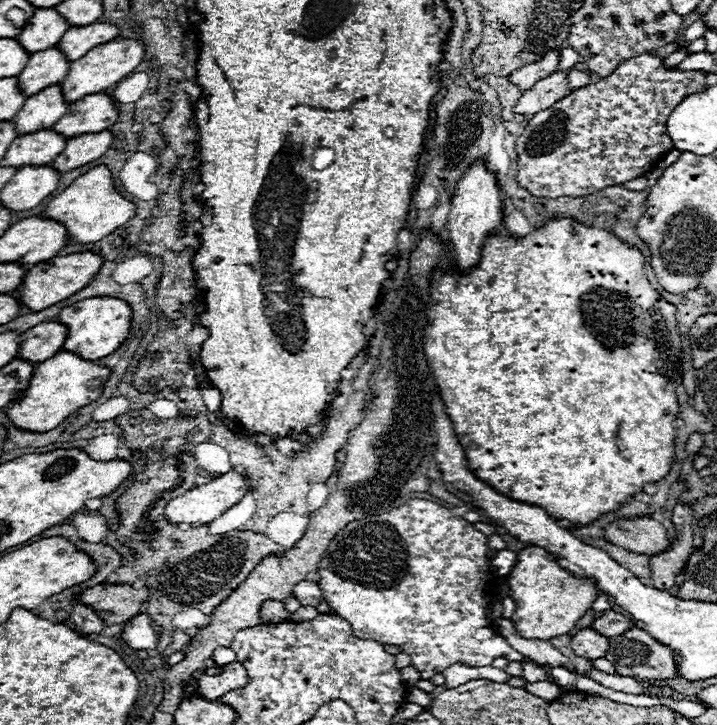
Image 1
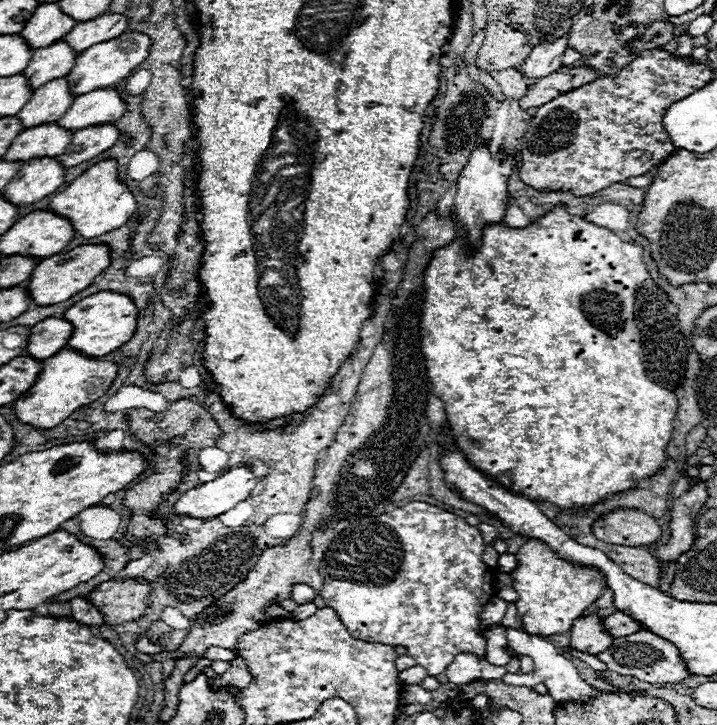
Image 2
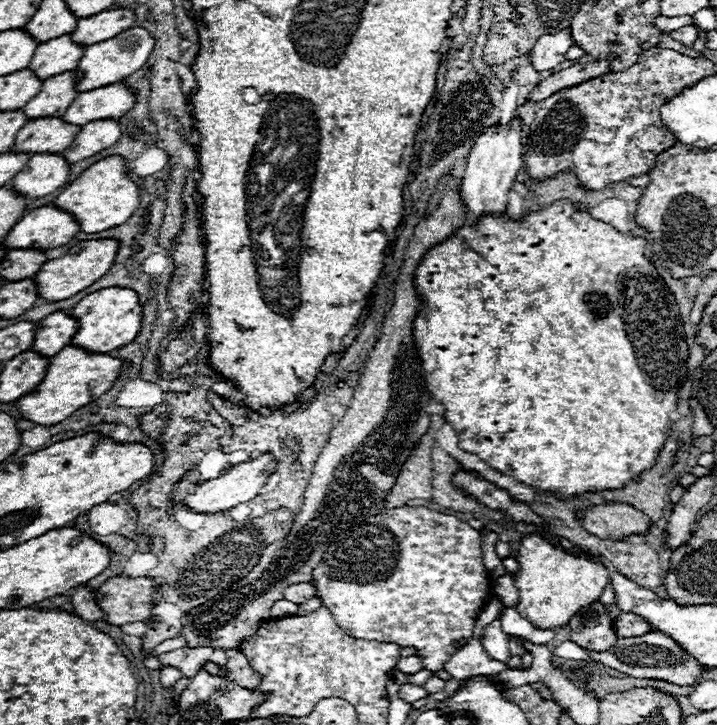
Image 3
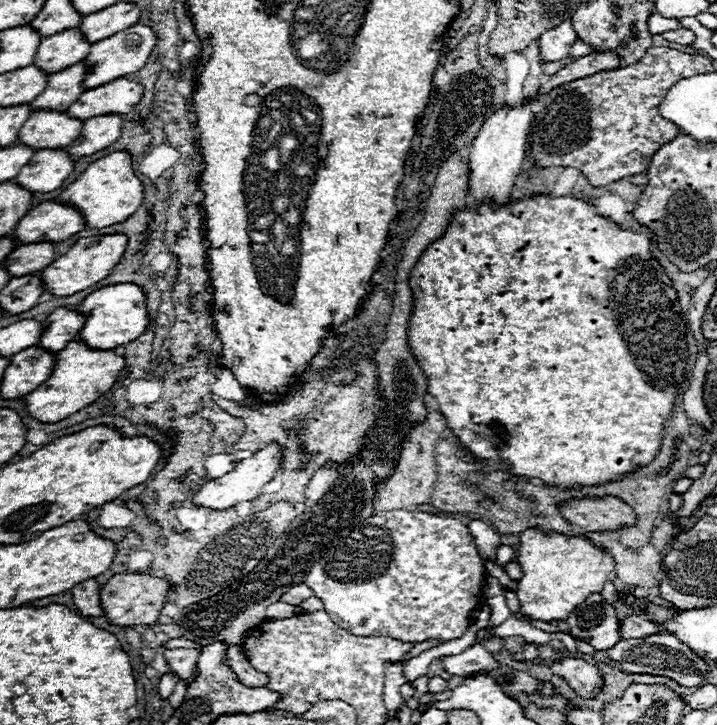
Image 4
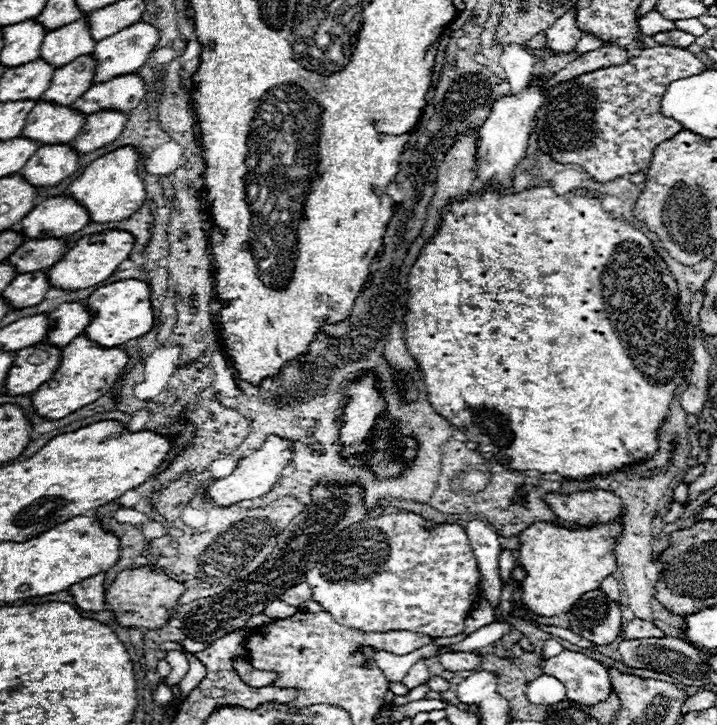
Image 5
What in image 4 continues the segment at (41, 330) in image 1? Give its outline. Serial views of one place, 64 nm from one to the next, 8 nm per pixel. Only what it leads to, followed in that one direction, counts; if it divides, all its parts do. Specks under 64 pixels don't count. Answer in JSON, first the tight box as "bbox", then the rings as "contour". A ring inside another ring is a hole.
{"bbox":[38,308,82,352],"contour":[[[56,308],[44,320],[44,332],[38,346],[46,352],[60,352],[82,330],[82,314],[68,308]]]}

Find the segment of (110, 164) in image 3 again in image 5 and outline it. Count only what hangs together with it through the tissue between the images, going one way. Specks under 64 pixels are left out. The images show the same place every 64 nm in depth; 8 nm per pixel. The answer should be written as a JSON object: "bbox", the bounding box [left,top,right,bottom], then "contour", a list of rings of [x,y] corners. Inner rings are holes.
{"bbox":[66,148,146,224],"contour":[[[120,148],[114,150],[98,160],[94,160],[66,190],[66,196],[72,196],[80,206],[88,210],[90,222],[106,224],[106,222],[118,222],[132,216],[142,202],[146,200],[144,182],[136,174],[136,162],[138,152],[134,148]]]}

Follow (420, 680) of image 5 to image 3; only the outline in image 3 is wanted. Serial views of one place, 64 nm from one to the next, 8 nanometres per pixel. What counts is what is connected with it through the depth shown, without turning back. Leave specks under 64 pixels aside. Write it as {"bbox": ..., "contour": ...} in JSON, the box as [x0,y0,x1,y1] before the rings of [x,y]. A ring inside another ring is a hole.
{"bbox":[396,656,422,674],"contour":[[[418,656],[400,658],[398,664],[396,664],[396,668],[398,668],[400,672],[404,672],[404,674],[414,674],[414,672],[422,670],[422,658],[418,658]]]}

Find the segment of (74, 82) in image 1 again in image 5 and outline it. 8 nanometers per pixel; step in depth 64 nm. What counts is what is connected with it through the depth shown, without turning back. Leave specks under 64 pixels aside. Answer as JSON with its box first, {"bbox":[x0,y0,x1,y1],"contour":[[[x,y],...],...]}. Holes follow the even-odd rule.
{"bbox":[92,22,160,84],"contour":[[[138,22],[106,40],[96,42],[92,58],[98,62],[94,82],[100,84],[122,74],[132,74],[142,68],[156,48],[160,34],[154,26]]]}

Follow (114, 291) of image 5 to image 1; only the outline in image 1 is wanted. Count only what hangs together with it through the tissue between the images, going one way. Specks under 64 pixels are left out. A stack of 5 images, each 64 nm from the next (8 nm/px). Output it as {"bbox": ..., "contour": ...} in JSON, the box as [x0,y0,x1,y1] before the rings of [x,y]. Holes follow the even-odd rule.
{"bbox":[56,296,132,360],"contour":[[[100,296],[86,298],[82,302],[66,306],[56,318],[62,326],[66,324],[66,330],[68,330],[62,350],[72,352],[86,360],[98,360],[98,358],[108,356],[126,340],[128,330],[130,330],[130,316],[132,316],[132,308],[126,302],[114,300],[108,296],[106,298],[100,298]]]}

